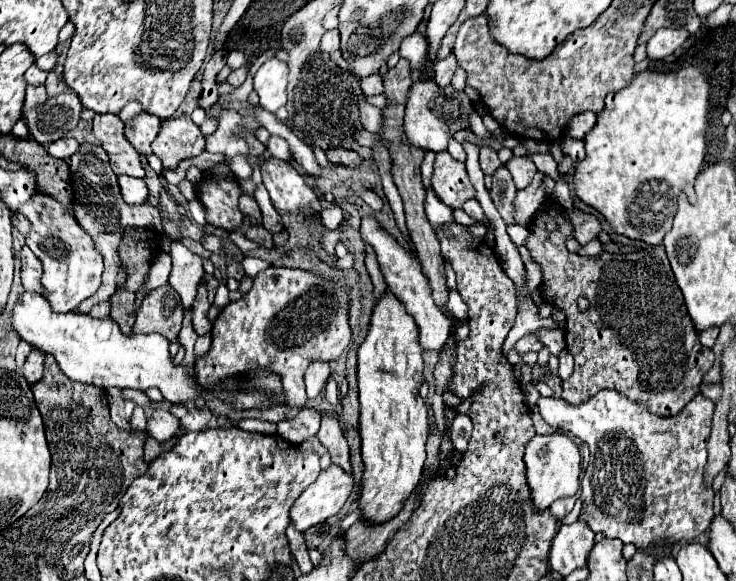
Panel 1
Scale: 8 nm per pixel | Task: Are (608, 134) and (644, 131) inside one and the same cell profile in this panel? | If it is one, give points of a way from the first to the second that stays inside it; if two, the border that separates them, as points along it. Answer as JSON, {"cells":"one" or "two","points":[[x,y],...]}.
{"cells":"one","points":[[627,133]]}

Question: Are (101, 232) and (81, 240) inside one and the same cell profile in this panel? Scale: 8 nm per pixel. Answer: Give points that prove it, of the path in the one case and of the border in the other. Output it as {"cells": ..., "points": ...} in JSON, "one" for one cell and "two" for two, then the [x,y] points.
{"cells":"two","points":[[72,211],[76,220],[82,225],[82,228],[92,236],[95,247],[103,256],[104,273],[102,274],[100,287],[95,293]]}

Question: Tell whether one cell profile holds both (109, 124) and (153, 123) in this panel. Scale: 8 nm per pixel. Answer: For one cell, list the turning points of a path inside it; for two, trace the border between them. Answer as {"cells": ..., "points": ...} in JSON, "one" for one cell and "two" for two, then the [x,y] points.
{"cells":"two","points":[[125,123],[124,136],[126,137],[126,140],[128,140],[128,142],[139,152],[140,155]]}

